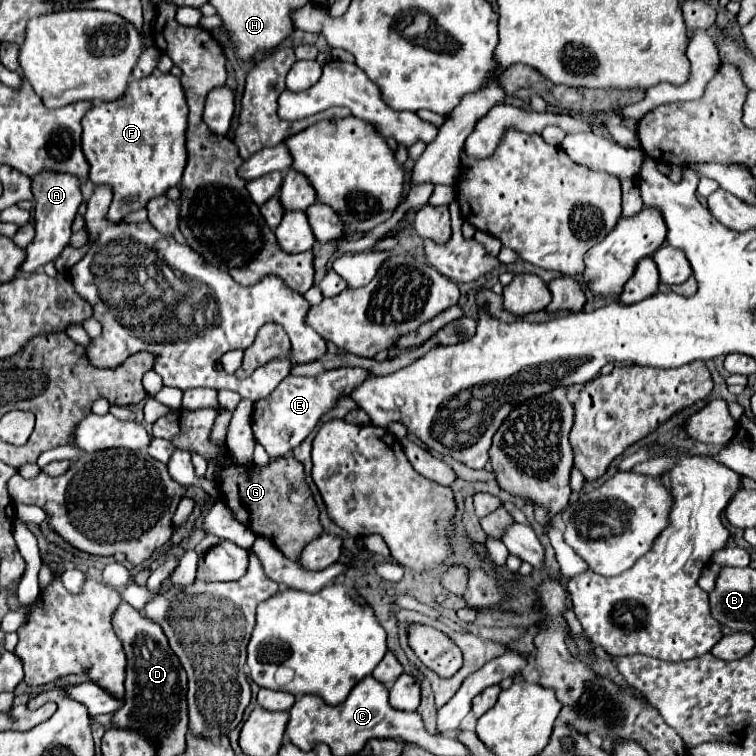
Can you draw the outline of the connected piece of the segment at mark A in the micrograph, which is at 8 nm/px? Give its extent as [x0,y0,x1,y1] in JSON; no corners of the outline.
[20,173,82,273]

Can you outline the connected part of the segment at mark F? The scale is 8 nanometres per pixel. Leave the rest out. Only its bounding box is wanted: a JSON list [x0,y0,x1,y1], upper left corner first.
[82,73,186,223]

